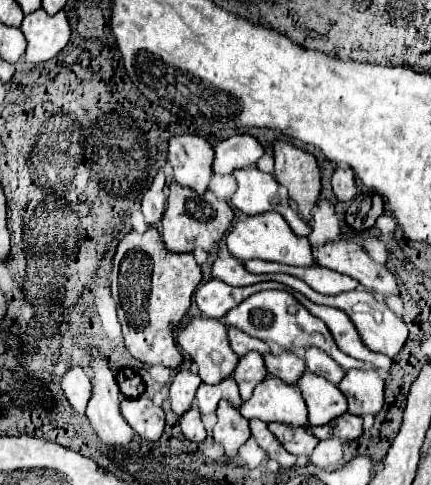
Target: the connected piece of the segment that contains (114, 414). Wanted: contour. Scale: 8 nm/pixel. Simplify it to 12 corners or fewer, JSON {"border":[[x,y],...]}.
{"border":[[92,352],[86,408],[102,444],[126,448],[136,432],[120,414],[118,382]]}

